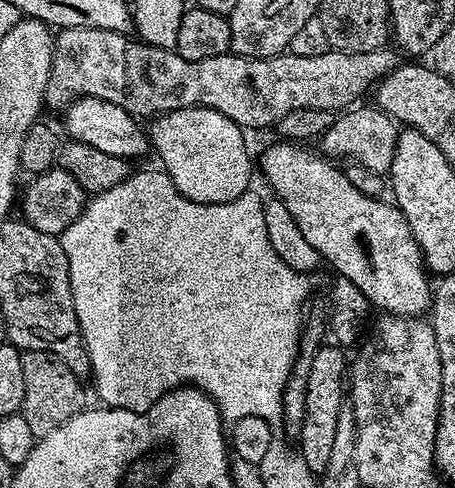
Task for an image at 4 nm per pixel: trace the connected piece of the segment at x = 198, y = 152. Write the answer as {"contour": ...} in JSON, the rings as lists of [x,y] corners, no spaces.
{"contour":[[[200,106],[180,108],[159,114],[151,125],[148,129],[151,148],[184,198],[203,205],[217,205],[232,202],[251,188],[254,161],[248,155],[245,132],[221,112]]]}

